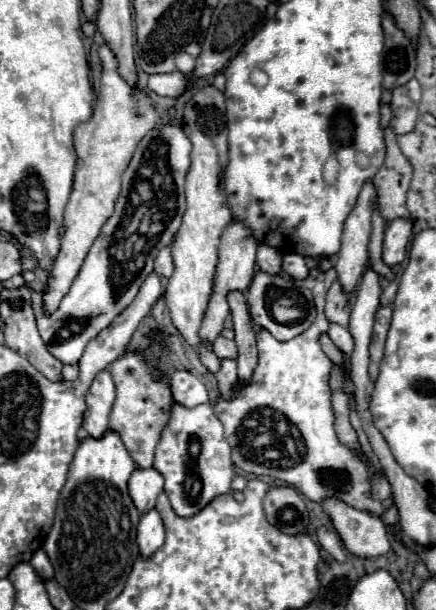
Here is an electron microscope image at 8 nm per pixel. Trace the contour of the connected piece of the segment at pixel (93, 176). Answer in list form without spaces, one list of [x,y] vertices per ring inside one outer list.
[[[109,46],[99,48],[99,58],[103,62],[103,78],[99,98],[93,108],[93,116],[87,122],[75,126],[75,150],[77,150],[77,168],[73,190],[65,206],[65,232],[61,236],[61,250],[53,260],[49,270],[49,282],[43,290],[43,312],[51,316],[63,296],[69,292],[71,282],[75,280],[91,244],[101,234],[103,224],[113,214],[115,202],[121,192],[121,174],[129,166],[129,160],[139,144],[141,136],[157,126],[159,114],[155,112],[151,100],[141,90],[131,90],[125,80],[117,74],[117,60]]]

